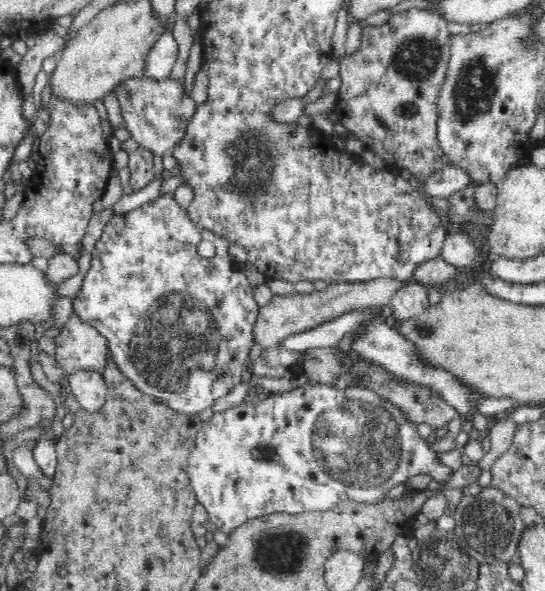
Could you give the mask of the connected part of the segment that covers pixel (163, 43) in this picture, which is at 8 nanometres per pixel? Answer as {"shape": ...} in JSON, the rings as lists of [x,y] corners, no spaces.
{"shape":[[[168,31],[168,33],[160,35],[156,45],[150,49],[142,74],[154,76],[154,79],[166,79],[166,76],[170,76],[177,56],[178,43],[172,31]]]}

